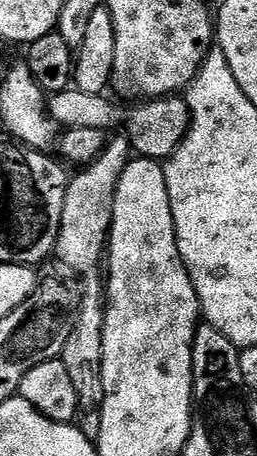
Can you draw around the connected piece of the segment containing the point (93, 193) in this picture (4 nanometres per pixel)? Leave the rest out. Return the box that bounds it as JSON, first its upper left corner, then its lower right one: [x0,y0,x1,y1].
[56,136,132,432]

